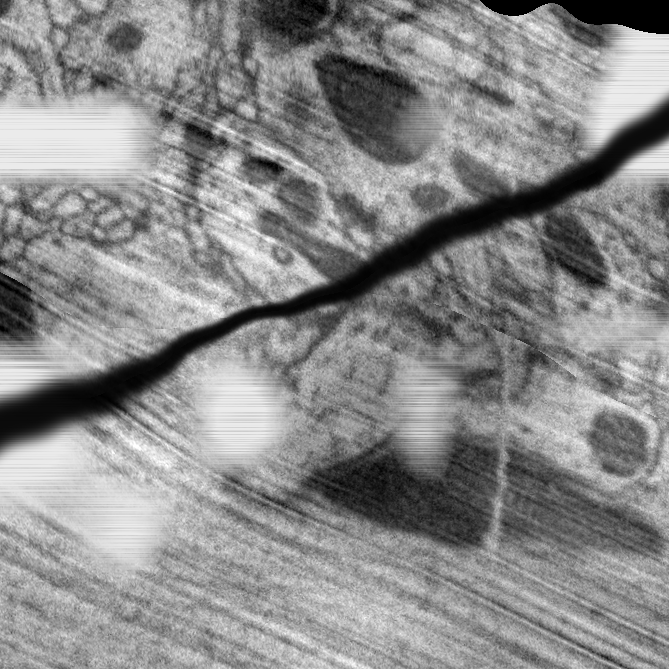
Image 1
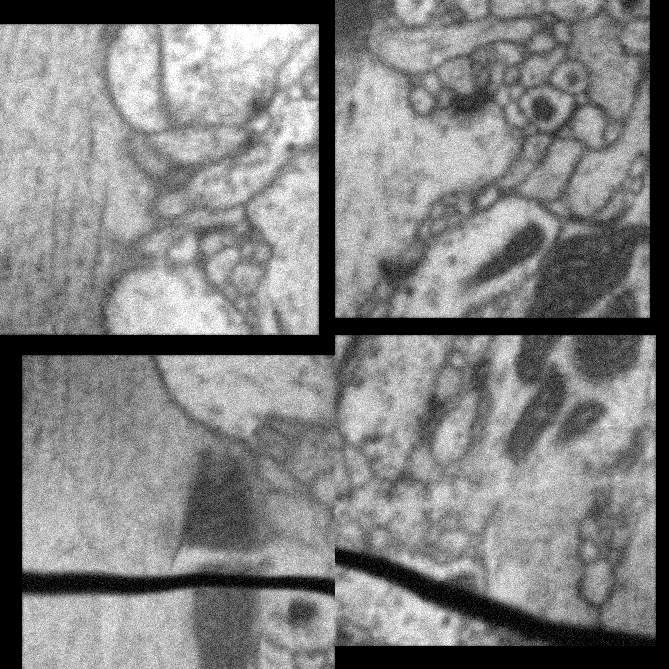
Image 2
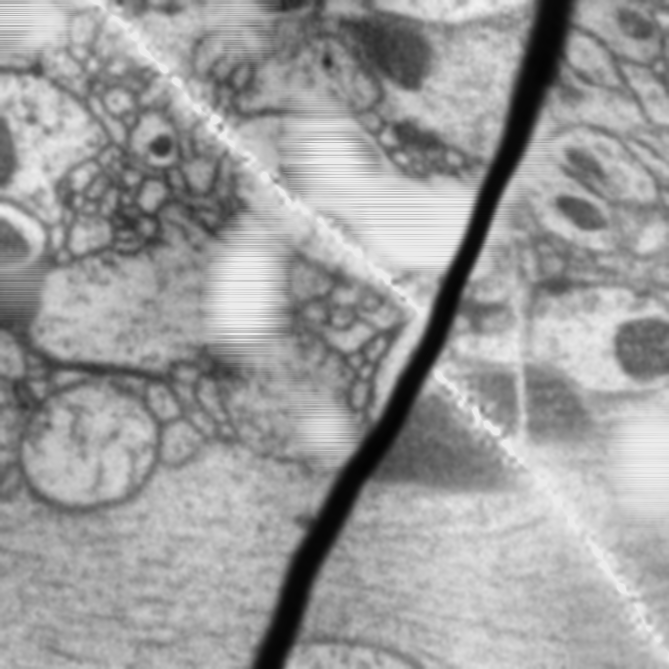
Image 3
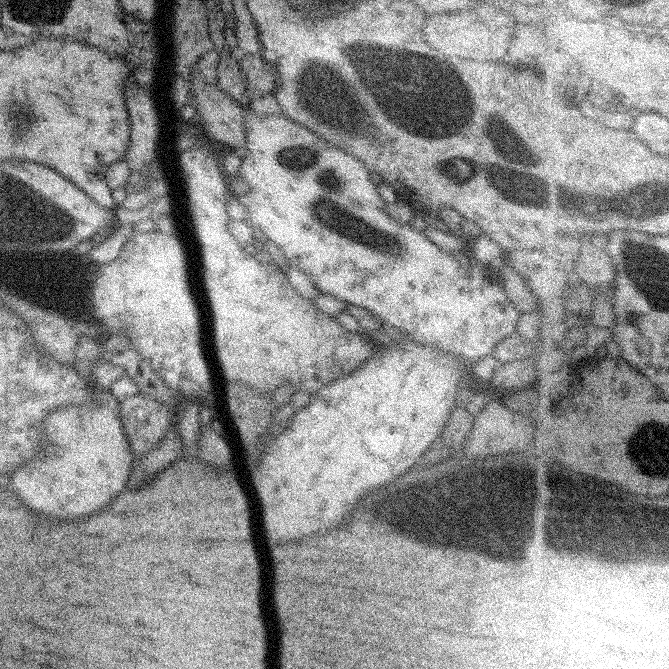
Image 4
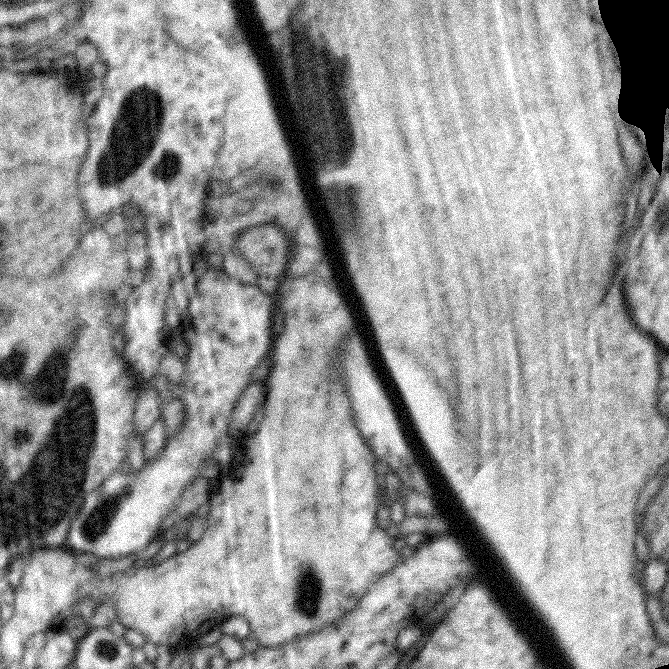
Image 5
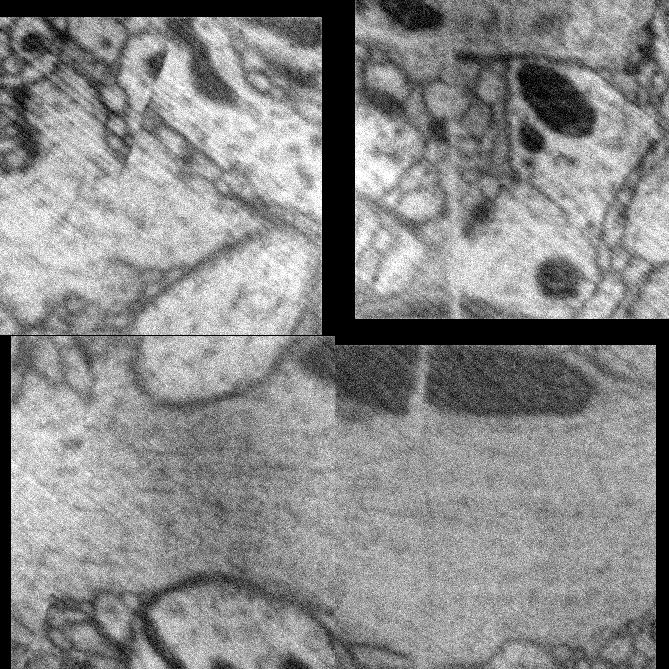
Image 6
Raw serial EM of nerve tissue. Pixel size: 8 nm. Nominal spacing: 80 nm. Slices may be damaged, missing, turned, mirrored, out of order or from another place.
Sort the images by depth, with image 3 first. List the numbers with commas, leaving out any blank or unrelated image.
3, 1, 4, 6, 2, 5

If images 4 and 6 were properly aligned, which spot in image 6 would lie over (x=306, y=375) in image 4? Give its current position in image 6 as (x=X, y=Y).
(x=184, y=242)

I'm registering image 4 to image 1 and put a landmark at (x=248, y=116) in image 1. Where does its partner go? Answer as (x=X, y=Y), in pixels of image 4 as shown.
(x=272, y=107)

